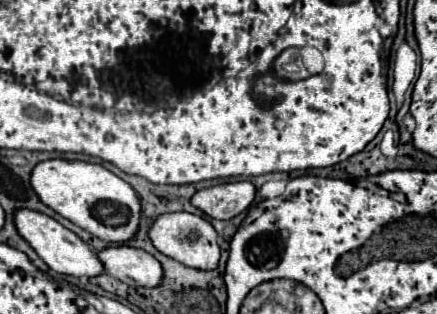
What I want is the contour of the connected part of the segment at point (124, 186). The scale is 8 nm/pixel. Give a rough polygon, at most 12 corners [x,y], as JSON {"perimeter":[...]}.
{"perimeter":[[45,160],[31,186],[105,242],[139,230],[141,198],[101,164]]}

